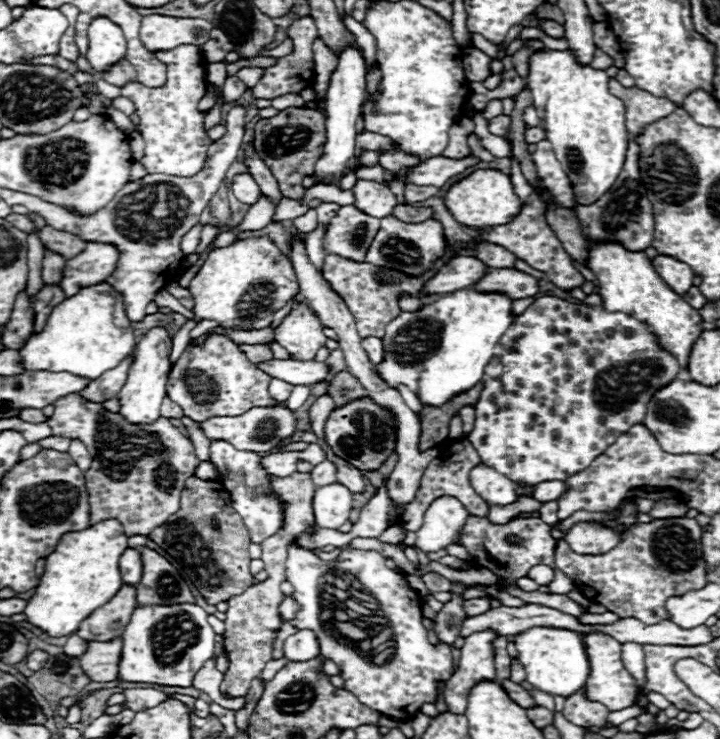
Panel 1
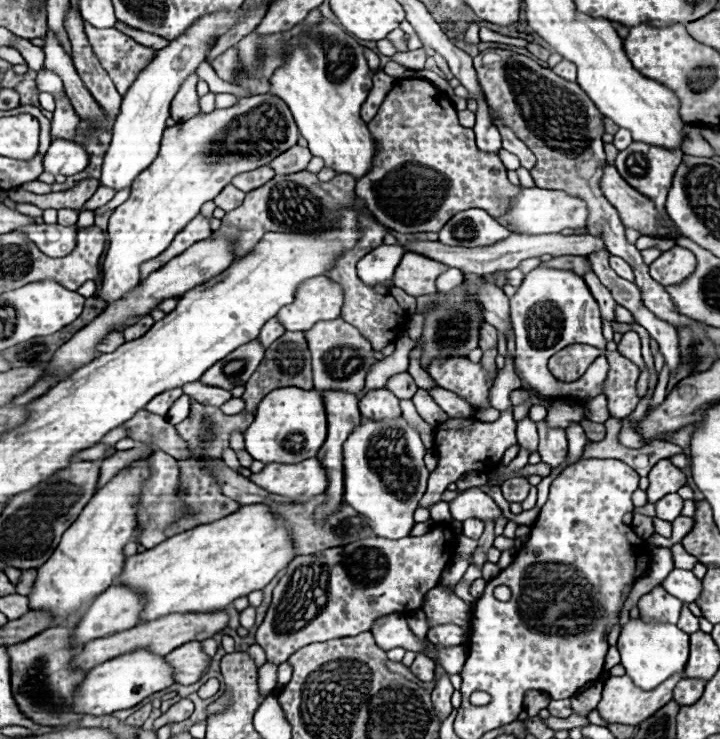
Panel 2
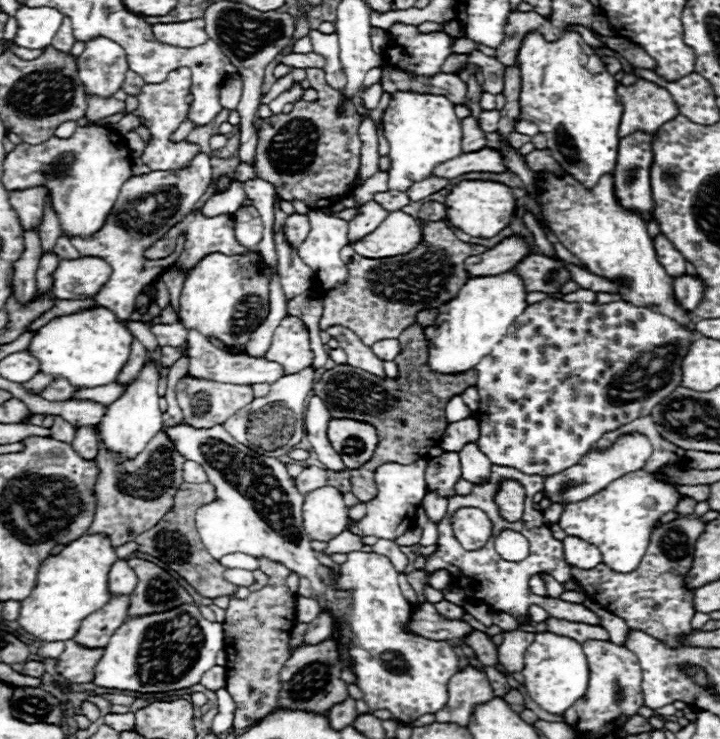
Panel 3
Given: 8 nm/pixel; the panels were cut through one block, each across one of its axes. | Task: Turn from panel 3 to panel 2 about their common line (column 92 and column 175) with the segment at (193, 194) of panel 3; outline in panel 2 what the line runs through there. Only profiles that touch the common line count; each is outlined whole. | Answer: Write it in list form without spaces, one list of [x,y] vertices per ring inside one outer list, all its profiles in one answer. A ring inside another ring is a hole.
[[[198,214],[194,220],[190,220],[178,234],[176,238],[172,240],[172,244],[160,254],[156,256],[156,260],[146,260],[142,266],[140,266],[140,278],[144,280],[148,274],[152,274],[154,270],[162,268],[168,260],[172,260],[174,256],[178,256],[180,252],[184,252],[186,248],[190,248],[192,244],[200,242],[200,240],[206,240],[210,238],[212,230],[210,230],[210,220],[202,214]]]

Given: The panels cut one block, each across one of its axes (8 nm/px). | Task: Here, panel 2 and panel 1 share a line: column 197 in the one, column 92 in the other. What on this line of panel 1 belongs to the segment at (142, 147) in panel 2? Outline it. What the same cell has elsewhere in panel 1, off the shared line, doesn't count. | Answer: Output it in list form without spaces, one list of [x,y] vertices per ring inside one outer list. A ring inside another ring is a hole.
[[[96,18],[88,28],[88,52],[86,60],[96,70],[98,76],[106,72],[106,68],[126,58],[126,40],[122,30],[112,24],[108,18]]]

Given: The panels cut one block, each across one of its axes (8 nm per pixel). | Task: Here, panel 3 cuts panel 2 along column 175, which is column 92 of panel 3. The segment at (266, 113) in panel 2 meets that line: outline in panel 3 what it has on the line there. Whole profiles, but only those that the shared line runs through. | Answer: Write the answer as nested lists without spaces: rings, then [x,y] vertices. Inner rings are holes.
[[[86,126],[86,128],[78,128],[66,140],[52,136],[50,140],[38,146],[18,144],[10,154],[6,154],[2,182],[6,190],[22,190],[22,188],[32,188],[38,184],[46,186],[48,192],[52,194],[52,206],[56,210],[64,236],[90,238],[96,232],[100,232],[100,228],[106,222],[106,216],[112,212],[122,184],[132,176],[130,166],[132,166],[130,150],[126,146],[126,140],[118,132],[114,132],[112,128],[104,128],[104,126]]]

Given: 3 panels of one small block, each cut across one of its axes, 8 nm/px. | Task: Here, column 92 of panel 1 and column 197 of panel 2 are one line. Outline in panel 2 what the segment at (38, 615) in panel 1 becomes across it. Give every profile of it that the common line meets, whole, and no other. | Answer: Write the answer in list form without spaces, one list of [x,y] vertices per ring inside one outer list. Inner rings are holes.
[[[250,504],[240,506],[236,512],[232,512],[232,516],[224,516],[208,524],[198,524],[164,540],[152,550],[130,556],[124,562],[118,584],[130,586],[146,596],[146,608],[140,614],[140,622],[156,620],[158,616],[166,616],[170,612],[214,612],[230,606],[240,596],[248,596],[250,592],[264,588],[280,570],[290,564],[294,556],[296,550],[292,544],[292,534],[288,532],[284,518],[276,516],[266,504]]]

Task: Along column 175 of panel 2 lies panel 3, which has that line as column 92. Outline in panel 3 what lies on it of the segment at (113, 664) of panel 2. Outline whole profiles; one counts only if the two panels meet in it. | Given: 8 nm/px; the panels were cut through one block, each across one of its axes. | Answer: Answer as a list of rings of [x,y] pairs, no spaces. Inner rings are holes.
[[[182,604],[158,616],[126,620],[118,632],[114,632],[102,658],[94,666],[92,684],[140,694],[190,688],[200,682],[204,672],[216,666],[220,650],[224,650],[222,624],[204,620],[200,608],[194,604]]]

